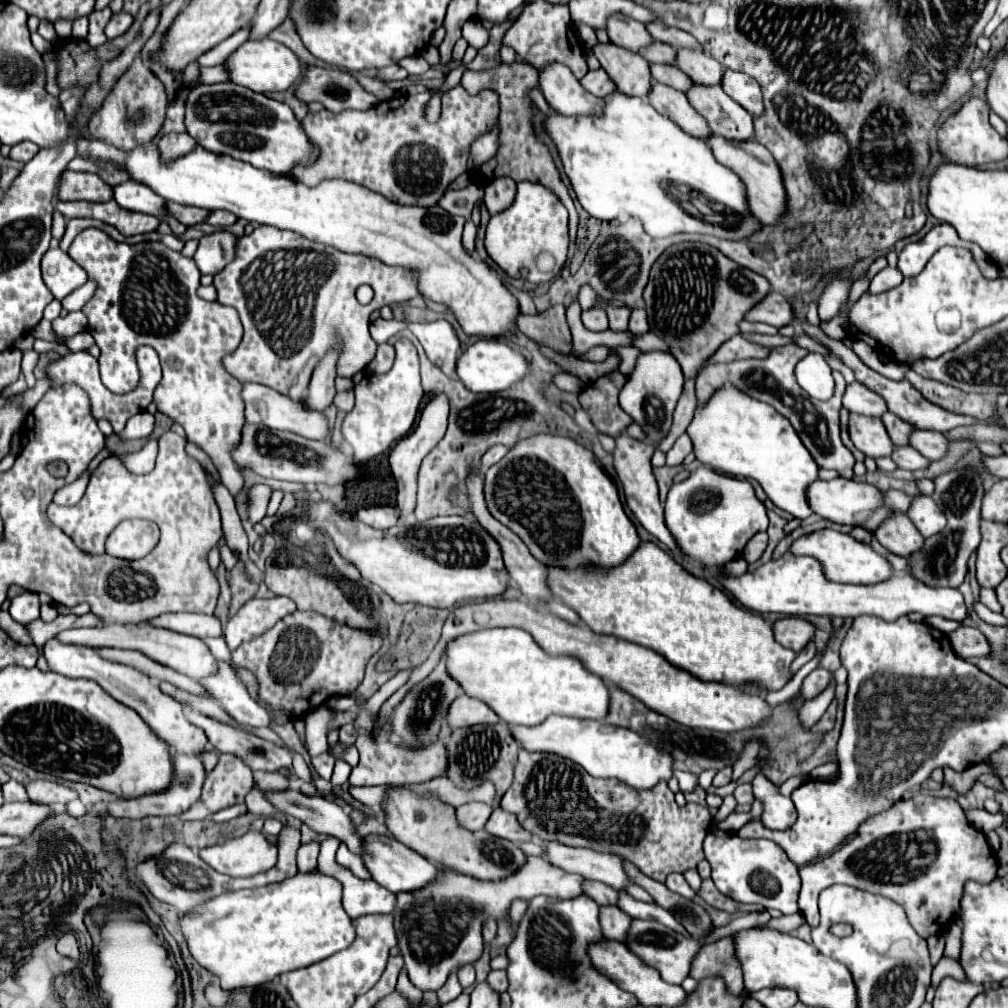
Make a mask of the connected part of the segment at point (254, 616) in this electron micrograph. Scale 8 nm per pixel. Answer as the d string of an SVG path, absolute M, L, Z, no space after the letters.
M287 596L275 598L251 598L247 604L239 608L239 612L227 622L223 630L223 638L229 650L235 650L239 644L263 634L271 626L277 624L283 616L295 612L295 602Z

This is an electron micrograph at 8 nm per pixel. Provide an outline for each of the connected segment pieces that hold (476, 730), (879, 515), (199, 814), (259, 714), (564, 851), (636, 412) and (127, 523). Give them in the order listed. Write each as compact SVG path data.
M497 722L497 724L475 724L469 728L457 728L453 730L449 742L447 742L447 770L445 776L461 790L471 792L473 788L481 786L483 782L493 782L495 786L495 800L491 808L499 806L501 794L511 786L513 782L513 764L519 752L519 742L513 738L509 724Z
M833 478L833 480L819 480L809 486L809 498L811 508L815 514L819 514L825 520L837 522L837 524L851 524L861 526L871 532L875 532L887 518L895 514L891 506L885 504L885 494L875 488L873 484L859 482L859 480L847 480L847 478Z
M221 754L219 762L215 766L215 770L211 770L203 782L203 790L201 790L201 800L197 800L187 812L183 812L179 818L181 820L205 820L211 814L215 814L221 808L227 808L229 804L241 804L245 800L245 796L249 794L249 790L253 788L253 772L235 756L231 754Z
M217 660L217 672L201 678L199 684L205 692L217 700L225 712L241 726L269 726L269 716L263 706L259 706L237 672L223 660Z
M559 842L545 844L545 858L561 870L581 874L587 880L597 880L615 890L629 884L629 876L623 868L623 858L609 852L595 852L589 848L561 846Z
M651 350L651 352L641 352L637 356L637 364L633 372L627 376L627 384L619 394L619 404L645 430L647 438L651 442L657 442L667 434L671 426L673 408L681 392L683 392L683 374L675 358L671 358L669 352Z
M123 520L107 538L105 552L125 560L143 558L159 542L159 528L149 520Z

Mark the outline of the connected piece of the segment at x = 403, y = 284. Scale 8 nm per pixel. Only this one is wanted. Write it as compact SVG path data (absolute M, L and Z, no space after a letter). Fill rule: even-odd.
M257 226L251 236L237 238L237 254L233 262L215 276L213 284L217 288L217 300L225 306L233 306L239 312L245 328L239 348L225 358L227 372L231 372L241 382L265 384L295 402L301 402L315 366L329 350L337 346L335 334L341 340L337 374L351 378L375 358L377 342L369 334L371 312L387 304L409 302L411 298L421 296L419 274L415 270L407 270L403 266L385 266L377 258L347 254L333 246L311 242L307 238L293 238L293 232L273 226ZM359 284L369 284L375 290L375 296L367 306L359 304L355 298L355 290Z

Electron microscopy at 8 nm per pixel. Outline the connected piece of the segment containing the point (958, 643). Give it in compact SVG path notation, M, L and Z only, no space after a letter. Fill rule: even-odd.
M961 626L959 630L949 634L951 646L955 650L955 654L959 658L989 658L991 656L991 648L989 648L989 640L985 638L985 634L977 628L969 628L969 626Z

